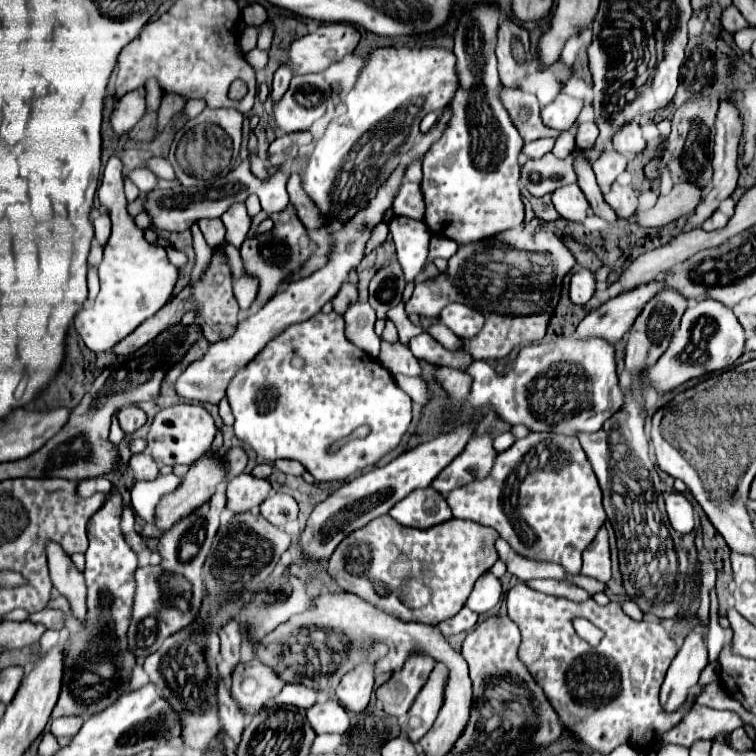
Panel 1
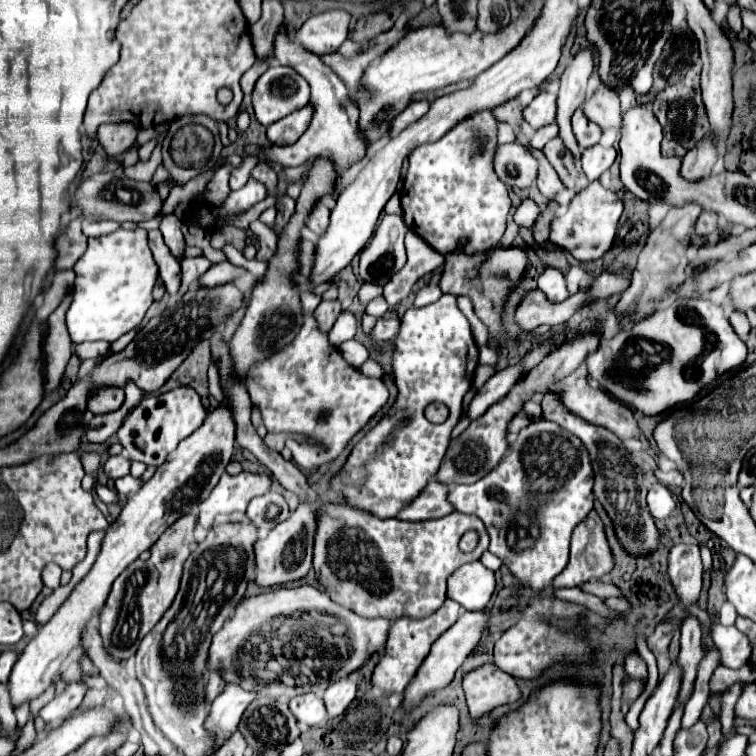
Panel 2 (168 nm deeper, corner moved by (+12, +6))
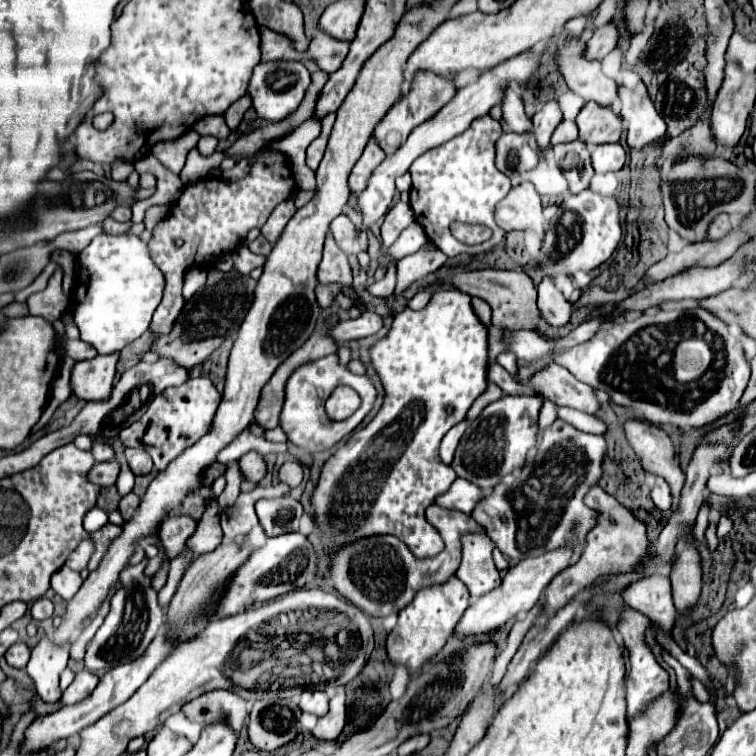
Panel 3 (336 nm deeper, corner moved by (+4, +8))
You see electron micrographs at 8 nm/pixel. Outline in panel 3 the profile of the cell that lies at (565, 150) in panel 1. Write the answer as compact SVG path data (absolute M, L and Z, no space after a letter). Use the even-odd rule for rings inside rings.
M576 140L566 144L556 144L554 148L554 160L558 168L562 170L564 178L568 180L570 192L578 194L590 186L590 178L594 174L590 164L590 148L588 144Z

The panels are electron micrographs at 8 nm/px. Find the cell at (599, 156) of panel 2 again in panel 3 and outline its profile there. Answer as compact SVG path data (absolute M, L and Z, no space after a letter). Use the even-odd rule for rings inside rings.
M598 144L592 150L592 166L598 174L618 172L624 166L626 152L620 144Z

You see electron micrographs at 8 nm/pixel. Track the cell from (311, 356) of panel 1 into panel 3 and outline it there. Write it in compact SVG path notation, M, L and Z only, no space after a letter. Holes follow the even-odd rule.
M332 354L332 356L320 358L316 362L308 362L308 364L294 370L294 374L290 376L290 380L286 384L286 402L284 402L284 408L282 408L282 414L280 414L280 426L284 428L284 432L286 432L286 436L292 444L304 448L310 454L322 452L322 450L332 448L346 434L350 434L364 420L364 416L372 410L374 400L376 400L376 388L368 380L368 376L352 374L350 370L346 370L346 366L342 366L338 362L338 356ZM340 384L346 384L346 386L354 388L360 394L362 404L350 418L336 422L336 420L328 418L324 402L328 400L332 390Z

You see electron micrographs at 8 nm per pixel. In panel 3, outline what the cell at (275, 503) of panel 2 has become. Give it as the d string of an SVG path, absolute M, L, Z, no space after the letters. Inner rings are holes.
M290 496L264 498L256 502L256 514L266 536L282 536L288 532L298 532L302 518L302 504Z

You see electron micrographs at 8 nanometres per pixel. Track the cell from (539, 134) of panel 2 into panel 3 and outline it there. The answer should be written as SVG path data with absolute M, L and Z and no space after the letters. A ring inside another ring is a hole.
M564 120L552 136L552 144L560 144L560 142L572 142L578 138L578 126L572 120Z

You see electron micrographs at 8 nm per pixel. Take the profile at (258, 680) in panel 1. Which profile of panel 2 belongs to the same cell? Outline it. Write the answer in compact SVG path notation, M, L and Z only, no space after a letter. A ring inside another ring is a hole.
M226 684L224 692L212 702L206 728L216 736L218 746L224 742L224 736L230 736L238 728L240 716L254 698L256 692L246 692L238 684Z

